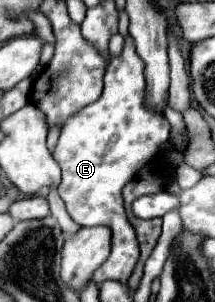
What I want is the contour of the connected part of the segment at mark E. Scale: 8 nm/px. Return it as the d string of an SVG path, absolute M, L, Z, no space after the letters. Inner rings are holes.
M127 35L123 51L109 59L101 97L65 123L53 153L63 171L59 195L65 201L71 219L83 227L105 225L111 229L111 255L95 271L95 283L101 283L103 279L119 279L121 283L127 283L139 259L139 243L133 227L127 221L121 189L131 181L131 175L135 175L135 171L139 171L147 159L153 159L159 147L169 139L171 127L167 119L161 113L157 115L143 101L143 67L145 63L137 55L133 39Z

